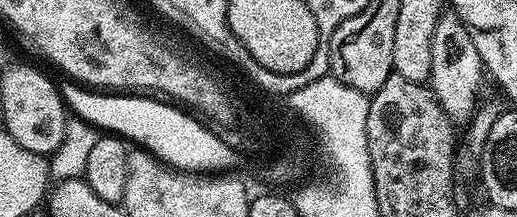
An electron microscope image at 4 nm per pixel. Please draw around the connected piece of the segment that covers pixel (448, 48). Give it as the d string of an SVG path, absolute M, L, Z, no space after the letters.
M442 17L435 30L431 52L431 72L428 85L447 117L454 124L461 124L476 112L477 93L481 90L481 81L486 81L487 78L479 51L475 49L475 44L471 40L469 27L452 17Z

